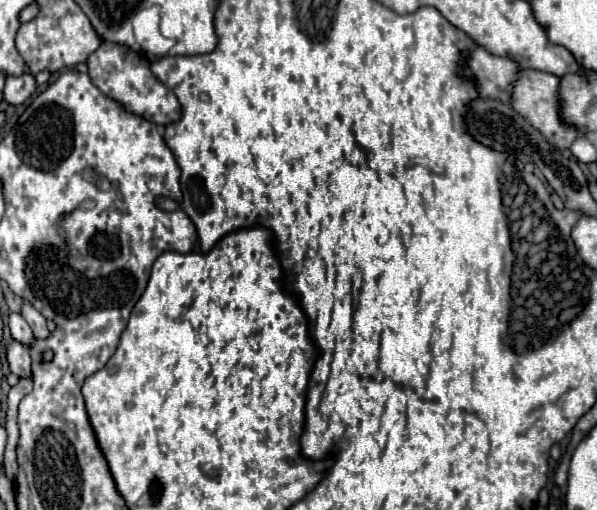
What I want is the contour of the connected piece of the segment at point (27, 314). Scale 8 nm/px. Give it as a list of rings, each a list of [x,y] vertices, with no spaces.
[[[23,302],[23,308],[21,308],[21,314],[23,314],[23,318],[27,320],[27,324],[31,326],[31,330],[33,330],[33,334],[35,334],[35,338],[47,338],[51,332],[49,332],[49,328],[47,328],[47,322],[45,322],[45,318],[33,308],[33,304],[31,302]]]

